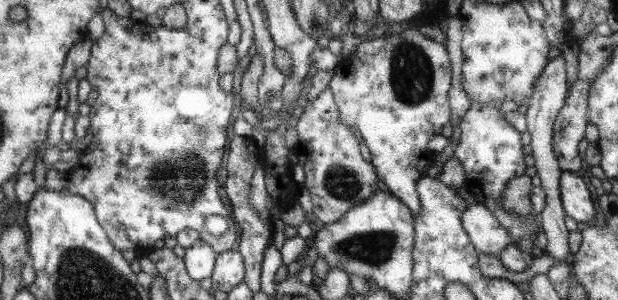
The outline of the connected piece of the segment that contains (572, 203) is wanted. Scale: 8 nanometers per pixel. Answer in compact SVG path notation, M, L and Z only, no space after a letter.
M562 171L559 178L559 197L565 216L586 223L594 217L594 206L584 182L577 175Z

